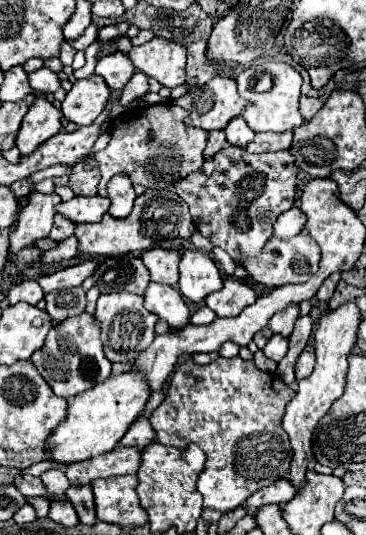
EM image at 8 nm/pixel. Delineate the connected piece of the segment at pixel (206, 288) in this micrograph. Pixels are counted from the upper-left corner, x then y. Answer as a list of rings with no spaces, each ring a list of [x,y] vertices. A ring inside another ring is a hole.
[[[187,250],[179,262],[179,292],[189,302],[203,302],[211,292],[223,288],[215,260],[201,250]]]

